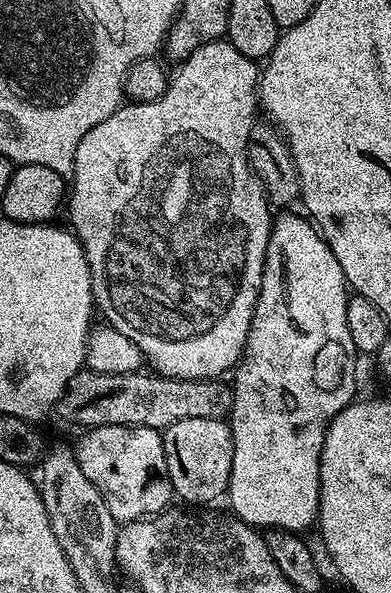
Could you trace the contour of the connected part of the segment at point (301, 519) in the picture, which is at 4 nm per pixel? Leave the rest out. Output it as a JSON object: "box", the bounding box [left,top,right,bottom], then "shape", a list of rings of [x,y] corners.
{"box":[227,213,359,533],"shape":[[[281,213],[273,220],[273,228],[271,229],[271,237],[267,243],[267,253],[265,254],[265,272],[261,278],[261,292],[257,298],[257,307],[253,310],[251,317],[251,329],[247,333],[247,341],[245,342],[245,353],[243,361],[238,363],[235,368],[235,374],[231,379],[231,386],[233,388],[233,409],[227,416],[227,422],[231,433],[233,434],[233,464],[231,465],[231,477],[229,478],[229,490],[227,492],[227,500],[229,499],[228,510],[236,515],[238,519],[244,521],[248,527],[256,527],[258,529],[276,529],[279,531],[292,531],[294,533],[305,533],[316,524],[317,510],[319,509],[319,501],[321,500],[321,474],[319,473],[319,465],[321,464],[321,454],[323,453],[323,441],[325,434],[329,428],[330,421],[341,412],[344,407],[348,407],[350,403],[354,402],[357,391],[357,358],[359,352],[355,341],[351,341],[351,329],[347,329],[347,309],[349,308],[350,296],[345,295],[347,292],[347,284],[345,281],[345,274],[343,269],[339,266],[339,261],[335,261],[335,253],[331,253],[331,249],[327,245],[327,241],[322,237],[320,230],[304,214],[301,215],[285,215],[289,213]]]}

